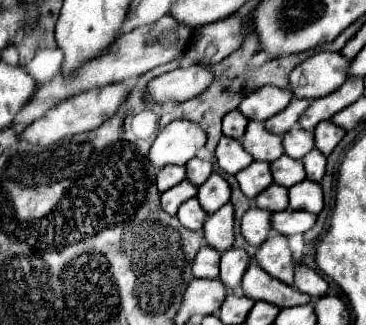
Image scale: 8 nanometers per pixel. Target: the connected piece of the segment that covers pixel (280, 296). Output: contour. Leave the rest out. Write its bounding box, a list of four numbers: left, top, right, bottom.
[242,263,312,309]

